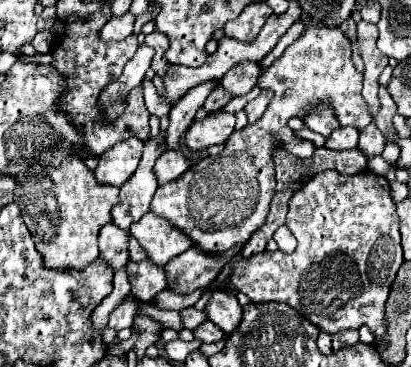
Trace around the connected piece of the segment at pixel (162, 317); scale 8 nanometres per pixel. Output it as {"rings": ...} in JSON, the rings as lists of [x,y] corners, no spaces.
{"rings":[[[138,300],[138,312],[146,312],[146,314],[152,316],[154,320],[158,320],[158,324],[164,324],[164,328],[182,330],[178,312],[164,312],[164,310],[158,310],[156,306],[152,306],[152,304],[148,304],[148,302],[140,302],[140,300]]]}

